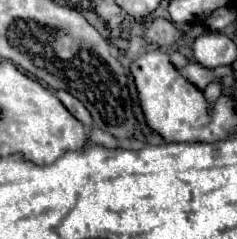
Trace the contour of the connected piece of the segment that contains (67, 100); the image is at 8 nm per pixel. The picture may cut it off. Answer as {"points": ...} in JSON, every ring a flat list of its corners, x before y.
{"points":[[58,90,56,96,62,100,62,104,70,110,70,114,72,114,74,118,78,118,84,126,92,126,92,116,90,116,90,112,82,106,82,102,80,102,78,98,74,98,74,96,72,96,70,92,66,92,66,90]]}

